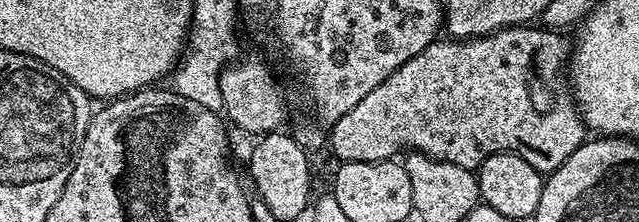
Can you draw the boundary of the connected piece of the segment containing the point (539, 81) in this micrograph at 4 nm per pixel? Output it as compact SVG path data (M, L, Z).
M529 24L508 26L506 30L497 30L493 34L485 34L481 38L438 40L432 42L427 48L423 48L423 52L419 52L419 56L411 56L411 60L407 60L407 64L403 64L395 72L391 72L391 76L387 76L387 80L383 80L383 84L379 84L379 88L375 88L375 92L367 92L367 96L363 96L363 100L359 100L359 104L355 104L355 108L351 108L351 112L347 112L347 116L339 116L339 120L329 131L327 139L328 145L330 147L333 145L333 154L337 157L336 161L338 163L388 162L404 155L406 152L416 152L451 164L459 164L459 168L476 171L483 164L483 160L487 160L487 156L492 154L518 154L523 156L523 160L527 160L527 164L531 164L531 168L535 168L543 176L552 174L554 170L559 169L569 159L571 152L578 150L587 141L587 127L580 110L577 108L577 103L573 101L572 97L565 96L562 102L557 102L561 98L561 93L564 90L566 93L567 90L565 77L571 53L570 47L567 42L565 46L564 40L561 39L564 37L558 31L544 28L532 30L533 28Z

